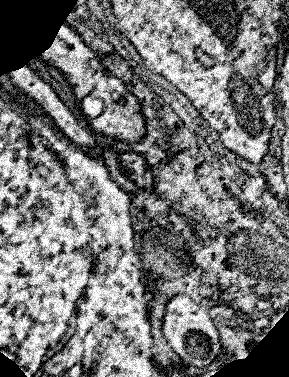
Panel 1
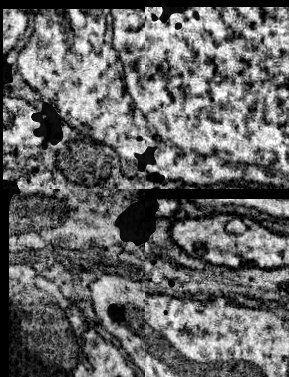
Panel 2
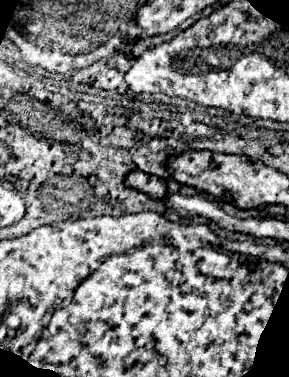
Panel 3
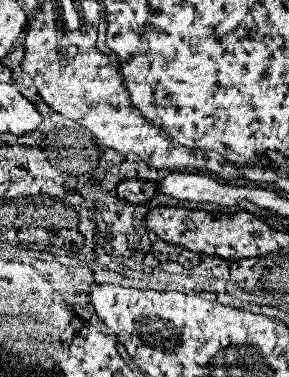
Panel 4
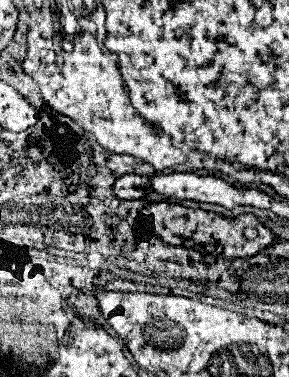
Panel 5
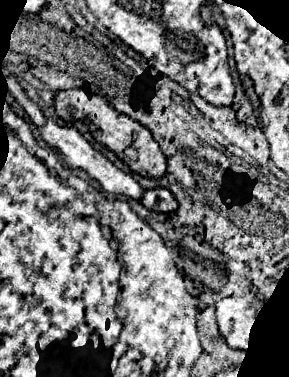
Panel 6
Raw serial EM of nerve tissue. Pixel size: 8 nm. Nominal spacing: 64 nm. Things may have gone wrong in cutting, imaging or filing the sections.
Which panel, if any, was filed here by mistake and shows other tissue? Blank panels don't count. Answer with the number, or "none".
none

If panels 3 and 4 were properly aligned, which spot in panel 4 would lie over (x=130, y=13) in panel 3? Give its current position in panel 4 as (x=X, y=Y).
(x=65, y=345)

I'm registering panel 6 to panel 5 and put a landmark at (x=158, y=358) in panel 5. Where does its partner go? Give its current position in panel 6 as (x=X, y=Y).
(x=204, y=29)

